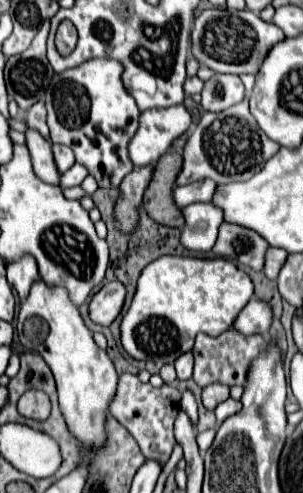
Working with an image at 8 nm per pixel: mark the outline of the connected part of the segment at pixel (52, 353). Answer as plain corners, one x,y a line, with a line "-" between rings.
38,278
30,288
28,298
22,302
16,330
20,342
28,350
36,350
50,366
58,386
60,410
70,432
88,448
96,448
98,444
102,446
102,440
106,438
104,420
108,414
108,402
116,392
118,374
106,350
96,346
92,332
84,324
78,308
72,304
66,288
48,286

